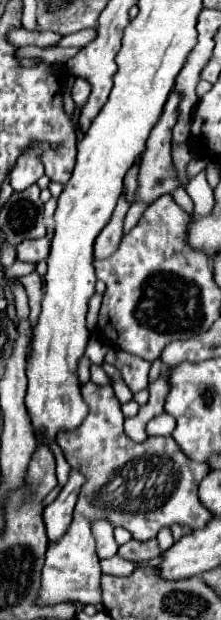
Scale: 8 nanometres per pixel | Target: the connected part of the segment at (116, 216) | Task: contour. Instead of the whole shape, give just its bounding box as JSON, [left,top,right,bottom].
[93,193,131,259]

